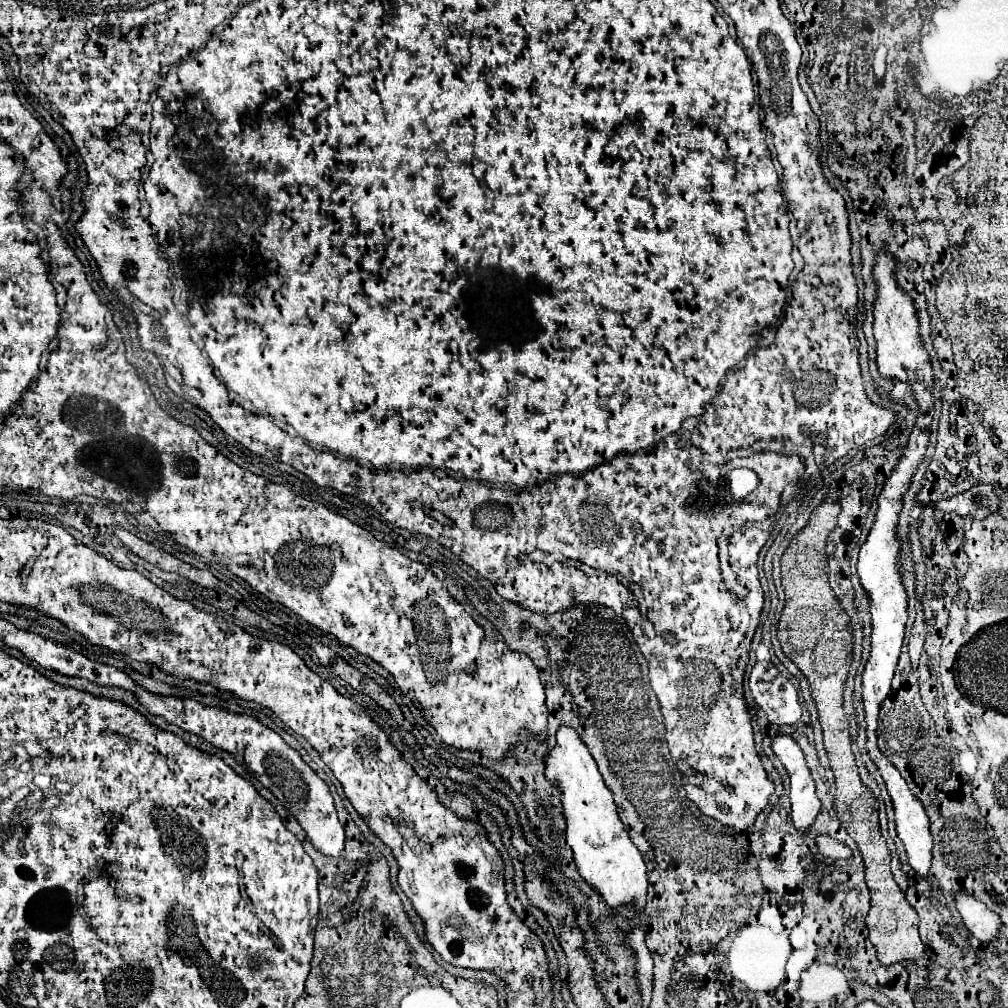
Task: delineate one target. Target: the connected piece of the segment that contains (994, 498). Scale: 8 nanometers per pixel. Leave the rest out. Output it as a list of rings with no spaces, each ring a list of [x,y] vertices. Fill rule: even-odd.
[[[978,483],[976,487],[964,493],[958,493],[950,499],[940,501],[938,507],[944,513],[956,513],[968,519],[986,519],[988,515],[994,515],[1000,511],[1000,499],[998,495],[992,493],[990,485]]]

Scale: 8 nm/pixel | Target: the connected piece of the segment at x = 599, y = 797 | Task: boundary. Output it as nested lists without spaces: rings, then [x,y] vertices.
[[[560,725],[558,733],[556,733],[556,745],[546,753],[544,765],[546,765],[546,771],[544,771],[546,779],[550,783],[554,783],[560,789],[560,793],[562,793],[562,815],[566,819],[566,843],[572,847],[574,861],[578,865],[580,875],[590,885],[594,885],[598,889],[598,893],[602,895],[602,899],[610,907],[620,907],[624,903],[634,903],[636,911],[640,911],[644,907],[644,903],[646,903],[646,889],[648,889],[646,865],[642,861],[640,851],[630,841],[624,823],[618,819],[612,793],[604,785],[604,779],[602,779],[602,775],[600,775],[592,755],[588,753],[586,743],[580,739],[580,735],[572,727]]]

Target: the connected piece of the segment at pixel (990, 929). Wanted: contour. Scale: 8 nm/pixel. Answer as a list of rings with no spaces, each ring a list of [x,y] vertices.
[[[966,891],[956,893],[954,895],[954,903],[956,903],[956,909],[962,915],[964,925],[968,927],[968,931],[978,941],[996,943],[998,931],[1000,931],[1000,919],[998,919],[996,913],[992,913],[984,903],[980,903],[978,899],[974,899]]]

